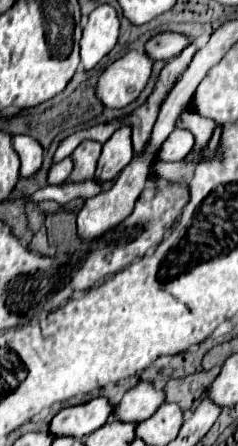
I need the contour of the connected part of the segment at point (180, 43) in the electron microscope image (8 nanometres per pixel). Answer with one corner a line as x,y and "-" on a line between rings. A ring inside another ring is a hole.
158,33
154,35
146,45
144,51
150,59
164,59
168,61
168,57
174,57
176,53
180,53
180,49
184,49
184,45
188,45
186,37
180,33

